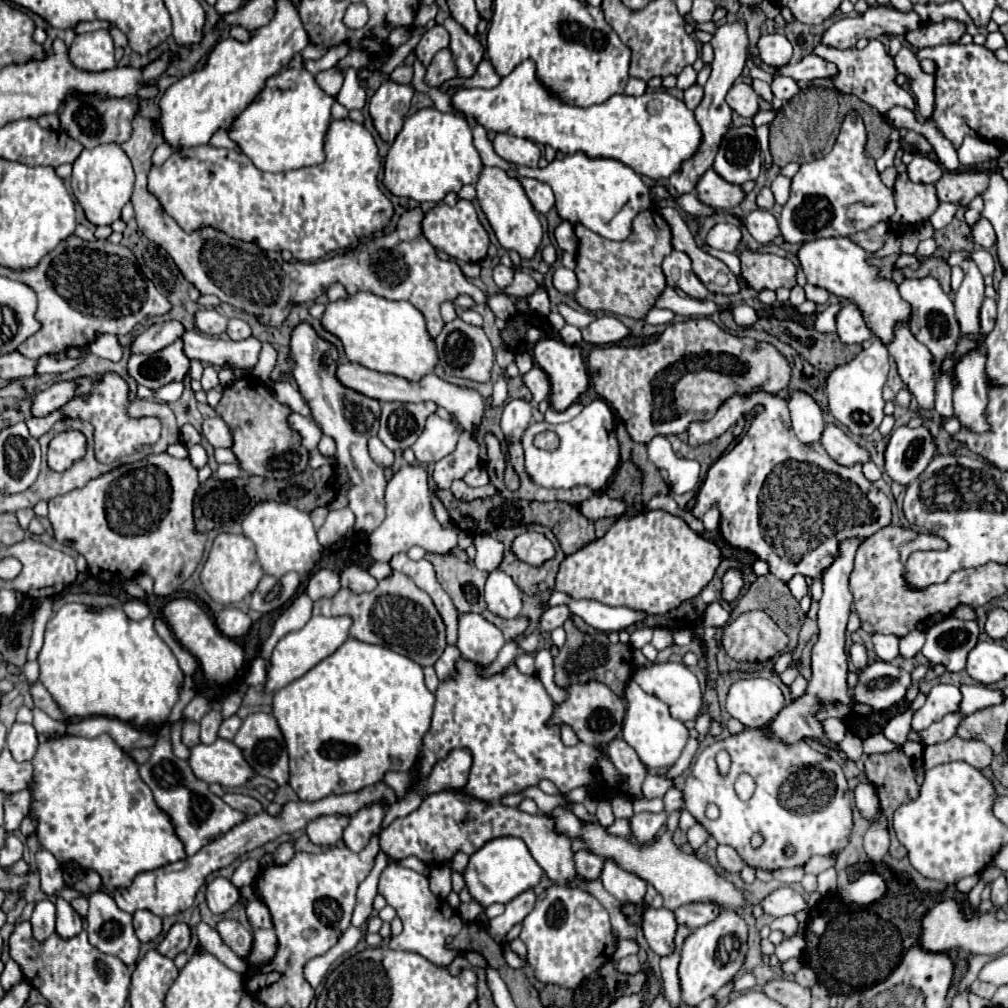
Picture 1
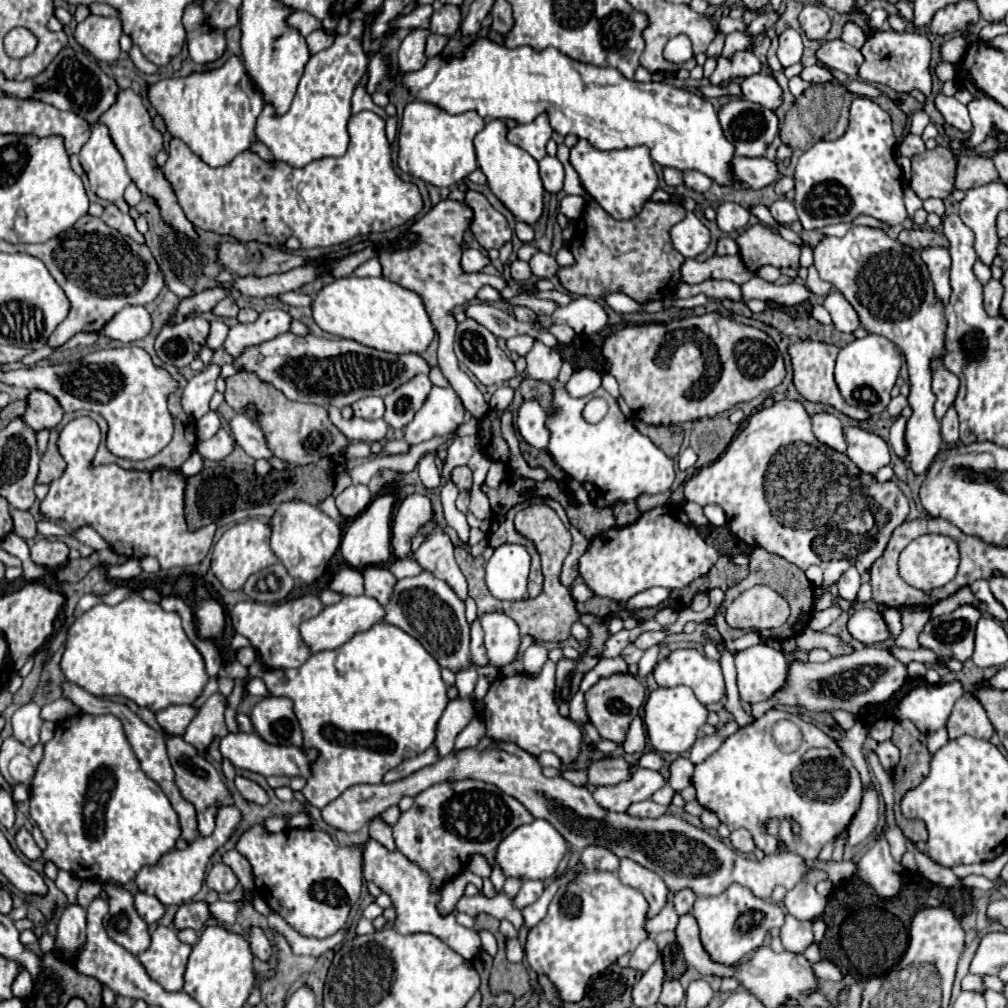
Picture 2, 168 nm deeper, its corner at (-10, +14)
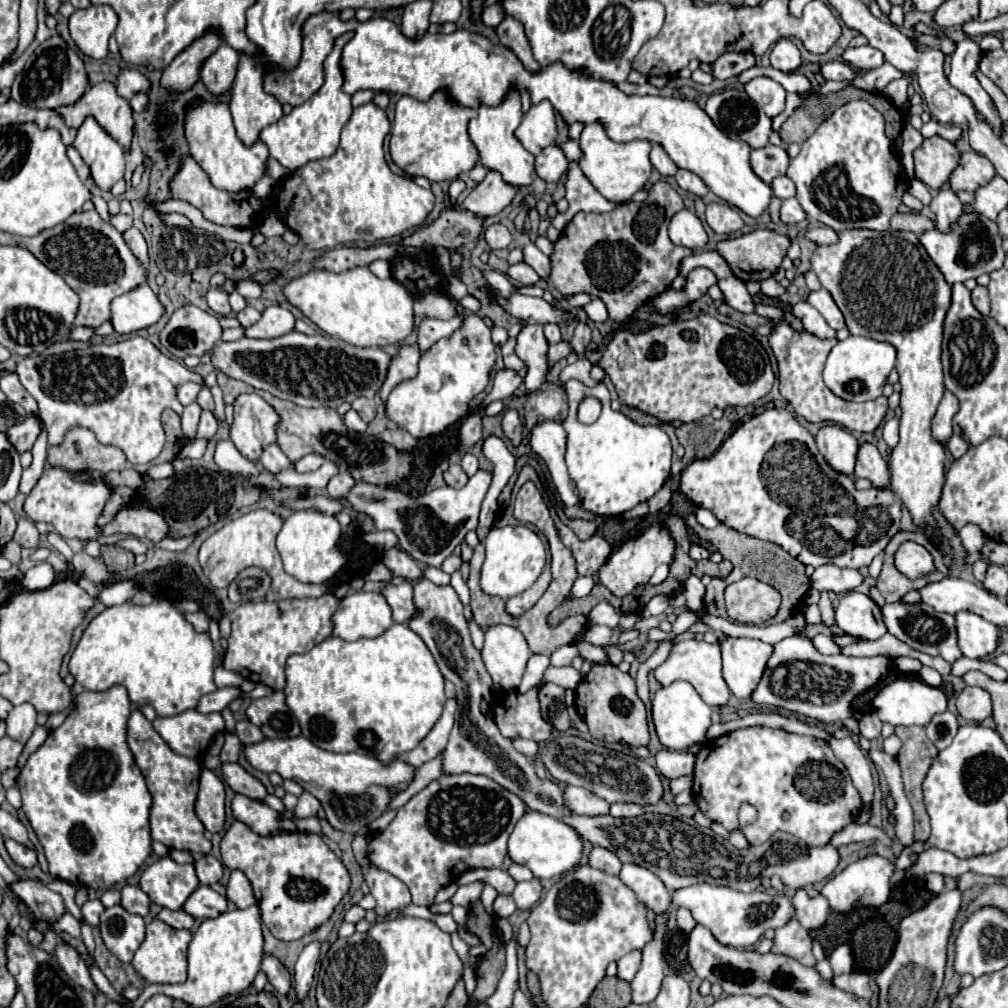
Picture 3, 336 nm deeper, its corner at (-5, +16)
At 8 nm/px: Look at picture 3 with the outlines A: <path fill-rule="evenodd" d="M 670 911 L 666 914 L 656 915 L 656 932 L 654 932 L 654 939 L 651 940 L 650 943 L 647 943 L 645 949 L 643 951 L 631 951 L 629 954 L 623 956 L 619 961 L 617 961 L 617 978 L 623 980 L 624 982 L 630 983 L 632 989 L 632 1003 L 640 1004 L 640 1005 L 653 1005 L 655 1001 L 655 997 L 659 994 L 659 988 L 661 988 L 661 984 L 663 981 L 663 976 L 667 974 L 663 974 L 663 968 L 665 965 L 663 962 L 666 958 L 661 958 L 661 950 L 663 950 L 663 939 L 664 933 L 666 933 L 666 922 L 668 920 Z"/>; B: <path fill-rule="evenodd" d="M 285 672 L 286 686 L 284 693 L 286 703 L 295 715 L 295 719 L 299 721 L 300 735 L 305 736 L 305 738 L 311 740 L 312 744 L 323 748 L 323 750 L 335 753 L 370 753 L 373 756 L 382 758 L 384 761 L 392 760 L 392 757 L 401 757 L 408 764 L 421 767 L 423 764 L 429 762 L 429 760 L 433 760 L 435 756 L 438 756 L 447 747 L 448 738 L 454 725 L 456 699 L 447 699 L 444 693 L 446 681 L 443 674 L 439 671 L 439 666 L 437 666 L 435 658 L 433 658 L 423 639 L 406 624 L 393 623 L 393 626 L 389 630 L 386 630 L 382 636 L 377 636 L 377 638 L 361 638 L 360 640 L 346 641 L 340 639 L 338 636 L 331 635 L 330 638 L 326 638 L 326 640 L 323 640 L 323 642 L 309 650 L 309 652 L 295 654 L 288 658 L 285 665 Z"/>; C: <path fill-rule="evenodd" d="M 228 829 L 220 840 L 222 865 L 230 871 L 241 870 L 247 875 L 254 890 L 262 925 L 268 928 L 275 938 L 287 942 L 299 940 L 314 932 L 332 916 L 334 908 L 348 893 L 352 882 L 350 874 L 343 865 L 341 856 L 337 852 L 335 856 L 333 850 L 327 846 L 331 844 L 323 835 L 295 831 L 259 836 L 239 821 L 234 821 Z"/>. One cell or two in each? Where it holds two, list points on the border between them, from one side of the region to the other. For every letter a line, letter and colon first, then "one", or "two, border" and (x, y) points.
A: two, border (642, 951), (640, 966), (630, 982)
B: two, border (447, 699), (440, 716), (430, 730), (411, 749), (403, 752), (400, 756)
C: one

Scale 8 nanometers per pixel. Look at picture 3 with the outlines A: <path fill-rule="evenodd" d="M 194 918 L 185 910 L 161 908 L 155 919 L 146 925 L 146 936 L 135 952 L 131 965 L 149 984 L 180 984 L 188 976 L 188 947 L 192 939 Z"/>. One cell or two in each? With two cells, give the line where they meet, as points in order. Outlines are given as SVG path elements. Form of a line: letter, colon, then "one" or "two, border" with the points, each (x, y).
A: two, border (156, 917), (175, 928), (190, 930)

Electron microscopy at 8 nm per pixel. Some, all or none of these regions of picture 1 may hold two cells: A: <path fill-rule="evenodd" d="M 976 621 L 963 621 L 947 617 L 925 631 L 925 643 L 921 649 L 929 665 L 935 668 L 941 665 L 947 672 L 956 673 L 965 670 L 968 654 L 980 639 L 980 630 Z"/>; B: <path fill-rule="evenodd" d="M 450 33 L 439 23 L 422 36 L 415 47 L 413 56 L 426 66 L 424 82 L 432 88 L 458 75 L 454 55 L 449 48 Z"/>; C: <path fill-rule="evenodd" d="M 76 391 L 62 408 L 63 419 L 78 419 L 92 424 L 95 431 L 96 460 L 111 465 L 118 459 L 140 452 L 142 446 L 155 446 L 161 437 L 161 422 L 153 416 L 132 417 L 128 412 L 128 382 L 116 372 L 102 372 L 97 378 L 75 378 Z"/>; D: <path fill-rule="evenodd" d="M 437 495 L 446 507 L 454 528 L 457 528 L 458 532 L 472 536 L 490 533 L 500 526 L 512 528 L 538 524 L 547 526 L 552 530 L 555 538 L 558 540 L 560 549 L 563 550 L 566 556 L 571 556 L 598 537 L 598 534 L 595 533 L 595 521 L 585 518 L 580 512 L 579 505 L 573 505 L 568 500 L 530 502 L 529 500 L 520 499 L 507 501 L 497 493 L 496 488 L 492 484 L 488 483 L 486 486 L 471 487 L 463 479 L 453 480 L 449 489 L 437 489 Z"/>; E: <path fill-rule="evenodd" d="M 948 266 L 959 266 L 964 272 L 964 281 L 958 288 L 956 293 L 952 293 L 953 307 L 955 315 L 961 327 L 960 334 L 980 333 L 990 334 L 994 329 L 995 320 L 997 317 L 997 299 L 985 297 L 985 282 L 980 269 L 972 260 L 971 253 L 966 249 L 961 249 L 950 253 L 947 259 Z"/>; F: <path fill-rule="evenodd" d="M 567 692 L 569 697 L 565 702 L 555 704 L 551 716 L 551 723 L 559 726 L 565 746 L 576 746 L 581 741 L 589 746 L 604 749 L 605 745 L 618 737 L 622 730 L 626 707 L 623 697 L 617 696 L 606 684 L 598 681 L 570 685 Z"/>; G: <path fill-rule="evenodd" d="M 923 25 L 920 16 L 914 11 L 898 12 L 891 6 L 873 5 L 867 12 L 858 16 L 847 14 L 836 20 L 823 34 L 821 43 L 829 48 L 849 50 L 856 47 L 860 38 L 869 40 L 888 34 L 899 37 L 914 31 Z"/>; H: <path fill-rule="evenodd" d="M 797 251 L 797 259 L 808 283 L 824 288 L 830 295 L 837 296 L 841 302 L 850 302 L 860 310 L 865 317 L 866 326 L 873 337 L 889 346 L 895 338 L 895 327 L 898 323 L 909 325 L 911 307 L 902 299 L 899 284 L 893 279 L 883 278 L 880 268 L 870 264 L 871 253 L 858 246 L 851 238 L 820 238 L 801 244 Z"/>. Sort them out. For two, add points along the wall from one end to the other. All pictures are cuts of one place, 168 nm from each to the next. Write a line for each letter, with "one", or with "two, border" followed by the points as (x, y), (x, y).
A: one
B: two, border (448, 47), (443, 47), (426, 66)
C: one
D: two, border (449, 488), (453, 495), (463, 501), (470, 501), (496, 493)
E: two, border (985, 297), (981, 302), (978, 313), (980, 331)
F: two, border (559, 727), (566, 723), (579, 740)
G: one
H: one

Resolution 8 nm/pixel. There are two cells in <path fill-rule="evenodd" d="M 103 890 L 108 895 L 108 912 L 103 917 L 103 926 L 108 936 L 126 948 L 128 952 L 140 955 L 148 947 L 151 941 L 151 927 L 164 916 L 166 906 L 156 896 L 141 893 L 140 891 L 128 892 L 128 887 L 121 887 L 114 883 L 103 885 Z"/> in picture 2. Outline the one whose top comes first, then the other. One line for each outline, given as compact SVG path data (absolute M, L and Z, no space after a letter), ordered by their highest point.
M114 883L103 885L108 895L108 912L103 917L103 926L108 936L126 948L128 952L140 955L151 941L151 927L142 920L134 906L134 892L128 887Z
M134 892L134 906L142 920L150 927L156 926L157 922L164 916L166 906L156 896Z

